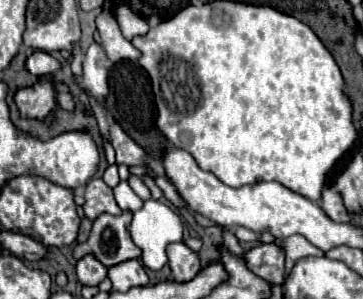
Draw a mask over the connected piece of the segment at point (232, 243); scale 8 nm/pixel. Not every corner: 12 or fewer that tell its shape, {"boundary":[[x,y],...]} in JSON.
{"boundary":[[229,229],[223,233],[223,241],[231,253],[245,261],[245,251]]}

